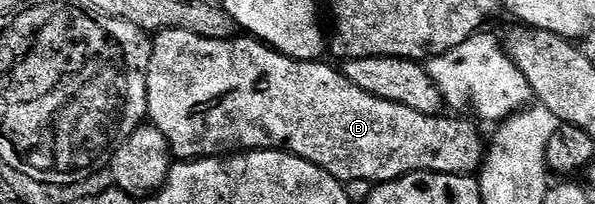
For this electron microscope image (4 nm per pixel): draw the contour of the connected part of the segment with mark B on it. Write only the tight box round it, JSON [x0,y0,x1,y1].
[146,30,484,184]

